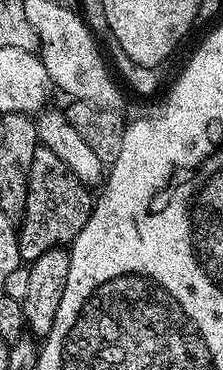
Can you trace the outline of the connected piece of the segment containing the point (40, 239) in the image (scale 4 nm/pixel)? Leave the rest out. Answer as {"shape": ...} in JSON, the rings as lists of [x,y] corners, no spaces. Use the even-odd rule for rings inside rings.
{"shape":[[[37,146],[34,153],[34,165],[30,165],[28,174],[28,192],[26,205],[18,219],[18,234],[16,240],[20,246],[20,258],[30,265],[42,253],[55,251],[71,244],[76,234],[86,225],[92,212],[94,202],[93,192],[50,149]]]}

